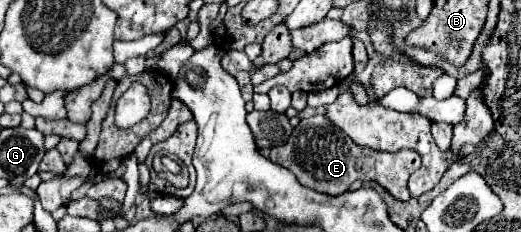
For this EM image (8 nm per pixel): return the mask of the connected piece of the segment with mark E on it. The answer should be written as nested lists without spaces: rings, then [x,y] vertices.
[[[317,114],[311,118],[301,120],[289,140],[281,146],[271,148],[269,158],[287,170],[291,170],[297,180],[323,194],[343,194],[349,190],[349,186],[355,180],[375,180],[381,186],[385,186],[395,198],[399,200],[409,200],[411,194],[407,190],[407,180],[409,176],[421,166],[421,158],[413,150],[401,150],[401,152],[381,152],[381,150],[371,150],[367,146],[355,144],[341,128],[337,128],[327,116]]]

